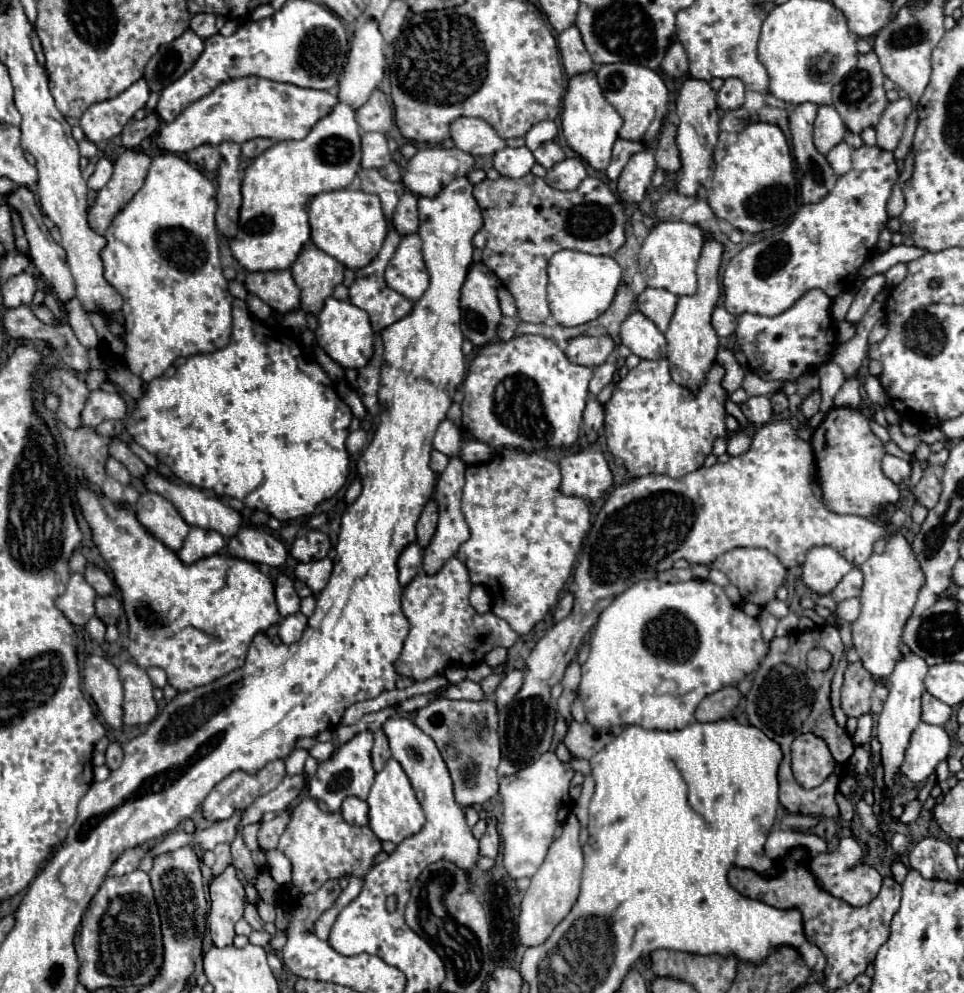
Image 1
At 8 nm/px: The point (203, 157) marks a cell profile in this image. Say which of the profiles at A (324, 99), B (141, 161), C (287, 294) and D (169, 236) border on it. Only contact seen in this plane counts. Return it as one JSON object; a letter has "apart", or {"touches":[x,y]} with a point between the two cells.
{"A":{"touches":[199,146]},"B":"apart","C":"apart","D":{"touches":[195,165]}}

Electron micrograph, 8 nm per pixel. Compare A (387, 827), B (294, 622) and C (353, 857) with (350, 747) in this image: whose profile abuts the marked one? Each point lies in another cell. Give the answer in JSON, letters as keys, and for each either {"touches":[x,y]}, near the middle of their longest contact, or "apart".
{"A":{"touches":[371,786]},"B":"apart","C":{"touches":[320,809]}}

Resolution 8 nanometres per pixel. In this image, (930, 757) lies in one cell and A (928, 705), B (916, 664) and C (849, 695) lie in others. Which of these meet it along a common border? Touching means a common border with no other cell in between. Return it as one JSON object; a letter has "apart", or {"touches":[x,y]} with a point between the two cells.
{"A":{"touches":[932,724]},"B":{"touches":[908,746]},"C":"apart"}

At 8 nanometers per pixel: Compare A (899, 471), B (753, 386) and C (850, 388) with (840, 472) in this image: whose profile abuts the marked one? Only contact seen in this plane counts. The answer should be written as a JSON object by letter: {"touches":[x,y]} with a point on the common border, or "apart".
{"A":{"touches":[884,473]},"B":"apart","C":{"touches":[846,406]}}

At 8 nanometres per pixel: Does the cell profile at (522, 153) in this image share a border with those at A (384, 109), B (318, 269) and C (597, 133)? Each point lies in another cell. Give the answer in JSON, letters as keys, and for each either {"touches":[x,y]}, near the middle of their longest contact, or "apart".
{"A":"apart","B":"apart","C":"apart"}

